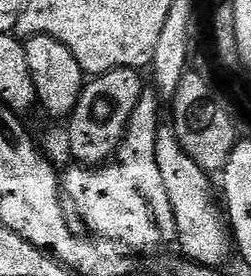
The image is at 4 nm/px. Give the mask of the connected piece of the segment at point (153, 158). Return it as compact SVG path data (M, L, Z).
M155 93L141 94L128 121L124 141L111 161L99 168L72 164L62 174L63 197L70 203L71 209L73 206L80 213L81 220L93 230L91 233L105 243L117 242L133 250L128 251L133 255L156 254L176 242L170 196L166 196L166 187L162 185L162 176L158 173L156 145L158 132L162 129L160 105L161 99Z

